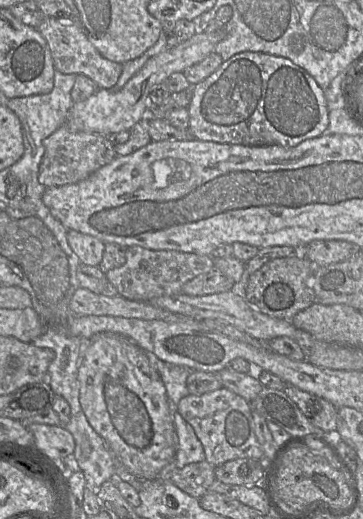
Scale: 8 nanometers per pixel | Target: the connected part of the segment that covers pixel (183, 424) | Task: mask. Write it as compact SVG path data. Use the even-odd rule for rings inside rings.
M169 399L172 418L177 435L177 452L174 459L176 468L205 461L205 452L201 441L198 439L193 427L188 424L177 411L177 406Z

